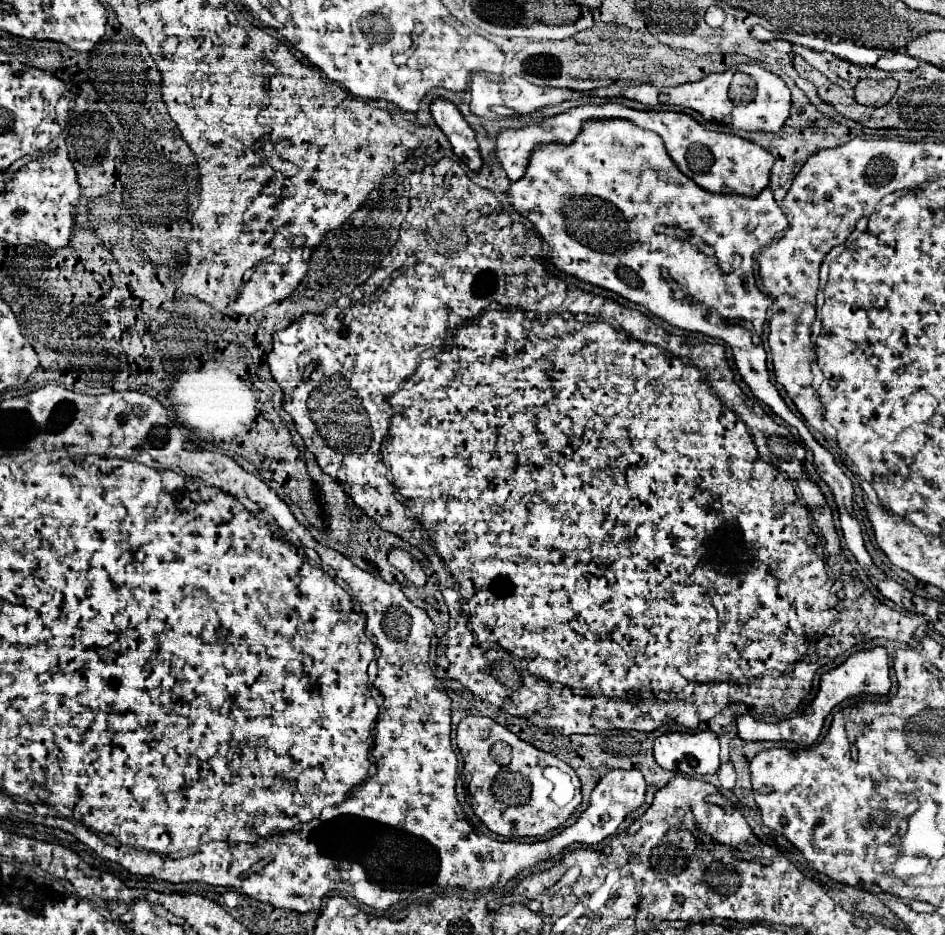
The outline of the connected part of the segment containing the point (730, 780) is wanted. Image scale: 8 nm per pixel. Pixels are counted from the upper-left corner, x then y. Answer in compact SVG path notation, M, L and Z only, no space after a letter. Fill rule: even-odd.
M726 762L726 764L720 766L718 776L720 776L720 784L722 784L722 788L726 788L726 790L732 790L732 788L734 788L736 772L734 772L734 766L732 766L730 762Z

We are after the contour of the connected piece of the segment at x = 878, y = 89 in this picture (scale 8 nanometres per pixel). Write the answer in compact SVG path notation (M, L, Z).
M894 78L886 80L860 80L854 88L854 100L864 106L884 106L896 94L898 82Z

